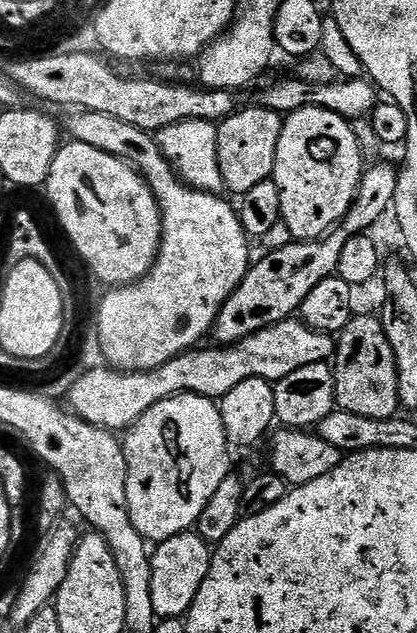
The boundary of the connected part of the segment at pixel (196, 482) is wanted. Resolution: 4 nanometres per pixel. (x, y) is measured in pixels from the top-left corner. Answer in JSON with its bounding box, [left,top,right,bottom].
[124,394,232,544]

